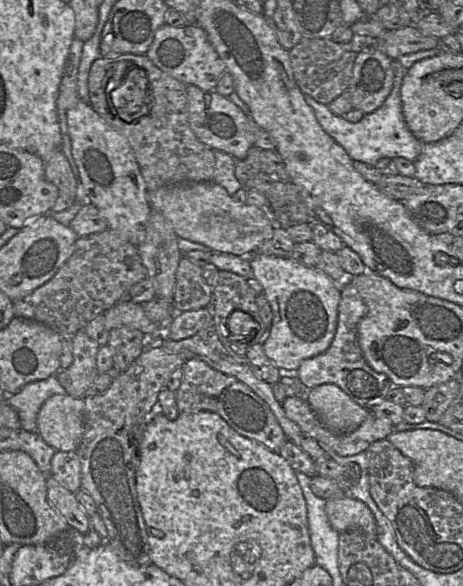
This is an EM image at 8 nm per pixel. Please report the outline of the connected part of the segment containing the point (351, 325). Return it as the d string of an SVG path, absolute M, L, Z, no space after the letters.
M344 280L339 285L341 299L334 338L326 351L301 362L297 369L297 377L311 389L322 384L335 384L358 405L371 409L378 401L385 399L385 395L394 387L394 384L386 374L376 372L367 363L359 345L358 324L368 313L368 307L351 283Z

